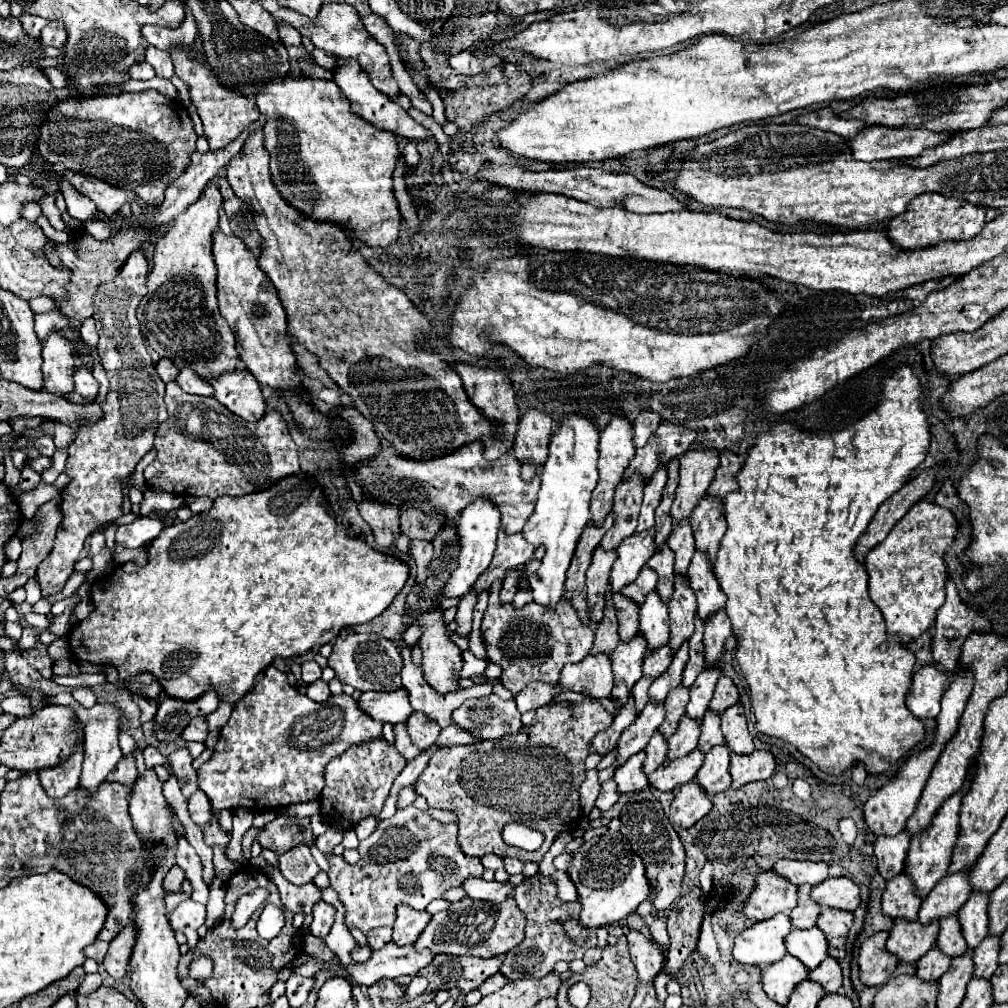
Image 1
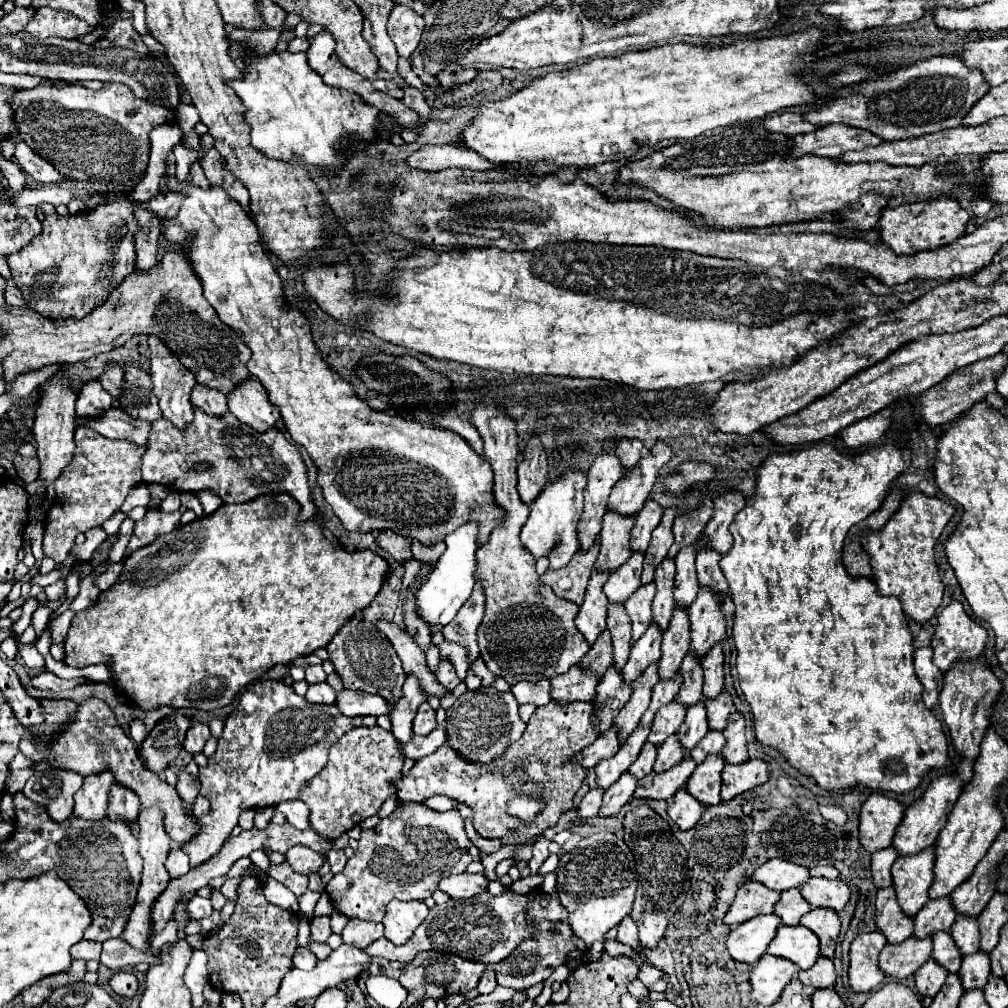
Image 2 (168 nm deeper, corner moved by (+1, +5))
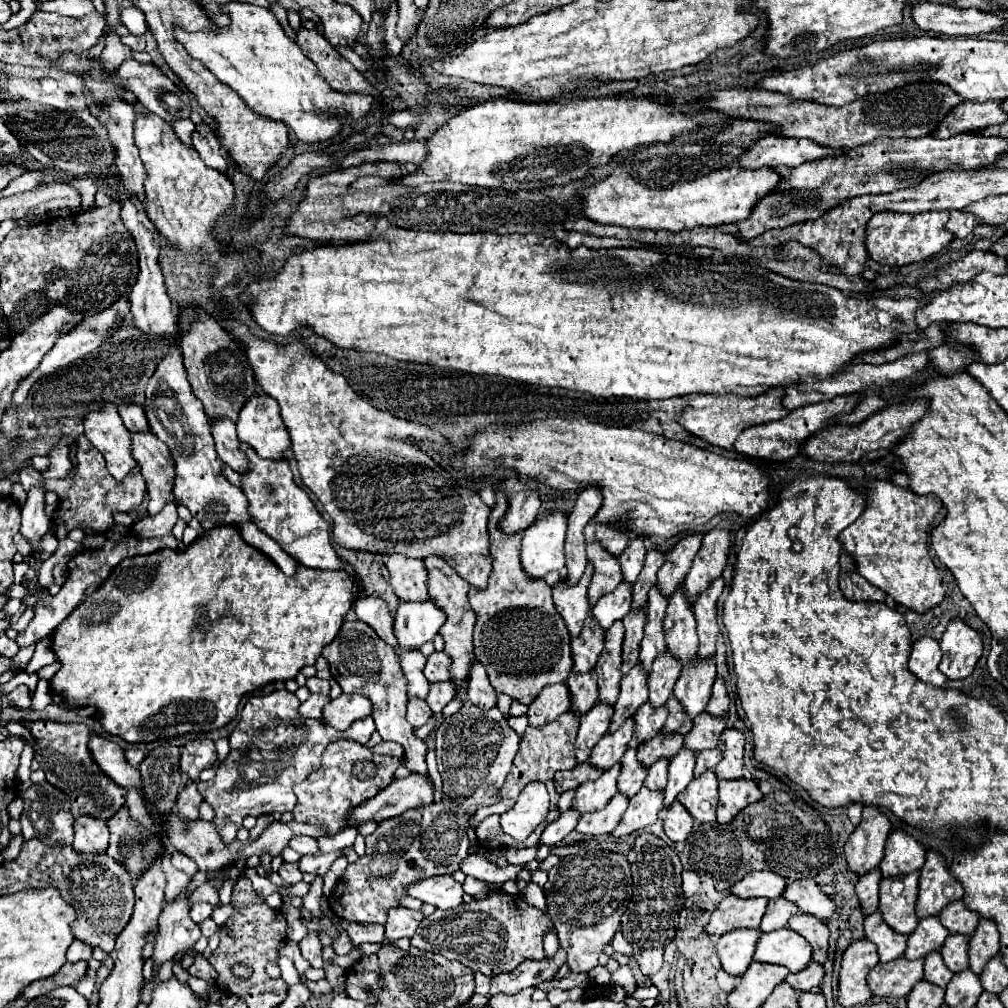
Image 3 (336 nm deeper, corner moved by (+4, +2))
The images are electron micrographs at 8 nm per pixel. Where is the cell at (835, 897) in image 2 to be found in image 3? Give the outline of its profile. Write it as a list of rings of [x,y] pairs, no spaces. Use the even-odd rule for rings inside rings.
[[[811,878],[789,882],[785,892],[783,892],[783,898],[787,898],[793,904],[797,904],[801,912],[817,916],[821,920],[829,918],[835,912],[833,898],[825,896],[821,886],[817,882],[813,882]]]

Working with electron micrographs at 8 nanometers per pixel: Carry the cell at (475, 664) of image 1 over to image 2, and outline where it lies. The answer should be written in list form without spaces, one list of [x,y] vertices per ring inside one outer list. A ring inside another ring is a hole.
[[[442,641],[440,645],[440,657],[442,659],[450,659],[456,667],[456,673],[460,679],[466,677],[466,671],[468,671],[468,665],[470,665],[470,659],[468,659],[468,651],[458,645],[458,643],[452,643],[452,641]]]

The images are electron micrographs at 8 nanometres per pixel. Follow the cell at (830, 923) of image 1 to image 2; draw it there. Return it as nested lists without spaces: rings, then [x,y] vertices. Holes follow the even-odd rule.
[[[812,909],[810,913],[806,913],[802,917],[800,923],[806,925],[808,929],[812,929],[818,935],[822,955],[832,959],[834,949],[836,949],[836,939],[838,939],[838,933],[840,933],[838,913],[830,911],[830,909]]]

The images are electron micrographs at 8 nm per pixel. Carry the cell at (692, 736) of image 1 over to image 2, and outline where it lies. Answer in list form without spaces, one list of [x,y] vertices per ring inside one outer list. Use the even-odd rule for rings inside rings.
[[[670,735],[668,741],[664,741],[660,747],[658,747],[658,757],[656,757],[656,763],[654,763],[654,771],[660,773],[660,771],[666,771],[670,767],[674,767],[676,763],[680,763],[684,759],[684,745],[680,743],[678,735]]]

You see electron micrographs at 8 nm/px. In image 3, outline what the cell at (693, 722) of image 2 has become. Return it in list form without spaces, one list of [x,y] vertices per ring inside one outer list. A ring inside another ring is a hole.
[[[681,750],[681,754],[677,754],[677,758],[673,758],[669,762],[669,784],[665,788],[665,798],[663,798],[663,810],[667,810],[677,794],[681,794],[689,782],[693,780],[693,768],[695,768],[695,756],[691,750]]]

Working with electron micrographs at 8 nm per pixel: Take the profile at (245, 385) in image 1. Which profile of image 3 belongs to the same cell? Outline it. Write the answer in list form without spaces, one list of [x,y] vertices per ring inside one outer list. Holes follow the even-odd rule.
[[[267,394],[253,396],[245,404],[237,420],[237,434],[259,458],[267,460],[283,460],[285,450],[291,446],[289,432],[279,416],[279,404]]]

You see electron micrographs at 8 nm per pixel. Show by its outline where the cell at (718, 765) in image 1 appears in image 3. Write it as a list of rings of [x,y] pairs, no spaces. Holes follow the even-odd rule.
[[[709,770],[701,778],[695,778],[691,782],[689,790],[685,790],[685,794],[681,794],[681,798],[677,798],[677,800],[687,808],[687,812],[699,824],[713,824],[715,822],[715,810],[719,804],[717,776]]]

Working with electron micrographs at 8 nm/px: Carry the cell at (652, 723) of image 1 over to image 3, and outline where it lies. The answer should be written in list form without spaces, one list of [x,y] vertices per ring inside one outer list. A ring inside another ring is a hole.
[[[619,764],[613,766],[613,770],[603,772],[595,782],[585,782],[575,790],[571,808],[579,810],[581,814],[603,810],[611,798],[617,794],[617,774],[619,774]]]

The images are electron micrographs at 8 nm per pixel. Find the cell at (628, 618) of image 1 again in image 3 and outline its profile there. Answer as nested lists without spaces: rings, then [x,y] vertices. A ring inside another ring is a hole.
[[[617,620],[605,632],[605,646],[599,654],[595,674],[599,684],[599,702],[613,706],[619,696],[621,682],[621,642],[623,642],[623,622]]]

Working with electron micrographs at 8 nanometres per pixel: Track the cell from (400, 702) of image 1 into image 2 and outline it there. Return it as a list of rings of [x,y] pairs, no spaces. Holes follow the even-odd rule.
[[[344,689],[336,697],[336,705],[340,707],[342,715],[356,717],[356,715],[390,715],[394,711],[394,705],[380,695],[364,693],[364,691],[348,691]]]

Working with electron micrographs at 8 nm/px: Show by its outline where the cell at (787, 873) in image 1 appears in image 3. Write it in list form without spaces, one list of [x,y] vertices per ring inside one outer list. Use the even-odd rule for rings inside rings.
[[[749,872],[731,886],[731,894],[737,898],[779,898],[785,890],[785,878],[775,872]]]

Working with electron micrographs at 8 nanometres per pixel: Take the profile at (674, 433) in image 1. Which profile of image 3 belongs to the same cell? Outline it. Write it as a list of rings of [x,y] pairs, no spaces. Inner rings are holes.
[[[589,522],[587,528],[585,528],[585,544],[591,544],[591,542],[599,542],[609,554],[613,556],[619,556],[629,538],[625,538],[625,532],[617,526],[597,526],[597,522]]]

